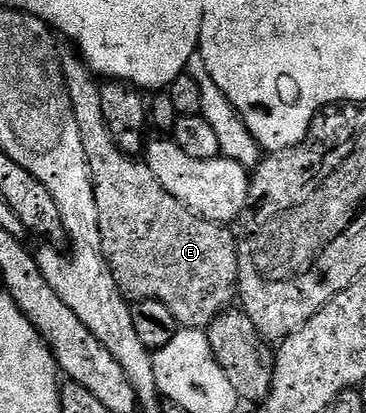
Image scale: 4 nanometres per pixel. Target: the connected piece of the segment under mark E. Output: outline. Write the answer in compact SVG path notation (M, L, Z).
M62 50L59 58L61 60L61 72L63 73L63 81L67 85L67 93L71 97L71 109L75 109L75 121L79 125L79 138L83 141L83 153L87 157L87 165L89 166L89 176L93 182L95 189L95 205L99 209L99 233L101 234L101 254L105 257L111 273L115 277L115 281L119 285L122 295L130 300L150 299L151 301L159 301L163 305L167 305L167 309L171 309L171 313L175 317L175 321L185 329L208 329L213 320L213 316L220 310L226 310L229 303L221 299L221 295L225 295L231 291L231 249L236 248L238 236L229 232L230 228L223 223L212 223L206 219L199 218L195 213L191 213L182 203L175 201L175 197L171 197L171 193L167 193L163 189L163 185L159 185L159 181L155 181L155 173L151 173L144 161L138 161L132 155L125 155L115 145L115 141L111 141L111 133L107 129L107 121L103 117L103 108L99 93L101 92L101 83L98 76L94 75L89 64L81 58L76 50Z

